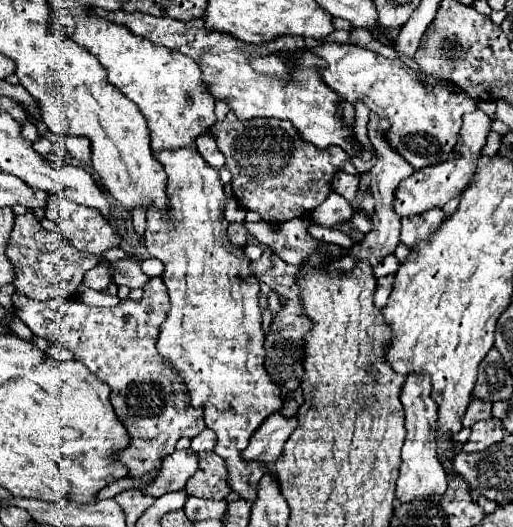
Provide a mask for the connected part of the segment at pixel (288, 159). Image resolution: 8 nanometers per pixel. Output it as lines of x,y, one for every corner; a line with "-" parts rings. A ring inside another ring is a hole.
229,112
223,122
213,124
207,132
217,140
219,150
225,154
225,168
233,176
231,186
233,186
233,196
237,198
237,202
243,204
247,210
259,212
261,218
269,224
281,224
291,218
307,218
313,212
313,208
317,208
329,196
331,178
335,176
335,172
339,172
345,162
353,160
353,156
341,150
339,146
319,150
317,146
311,146
311,142
303,142
301,134
287,120
259,118
259,120
239,122

